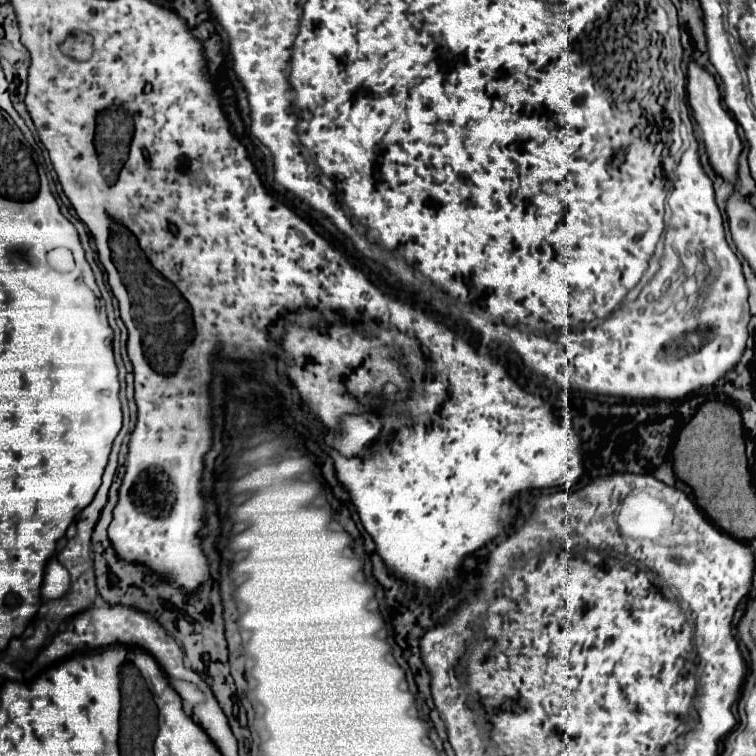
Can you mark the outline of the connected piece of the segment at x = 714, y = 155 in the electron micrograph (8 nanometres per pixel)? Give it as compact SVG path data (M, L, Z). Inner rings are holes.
M692 62L688 66L688 86L686 88L688 88L688 104L690 104L692 114L700 126L700 130L702 130L702 140L704 140L710 164L718 176L722 176L726 182L730 182L736 188L738 158L742 152L742 142L740 142L738 132L736 132L736 122L732 120L732 116L722 106L718 84L704 68L700 68L698 64Z

